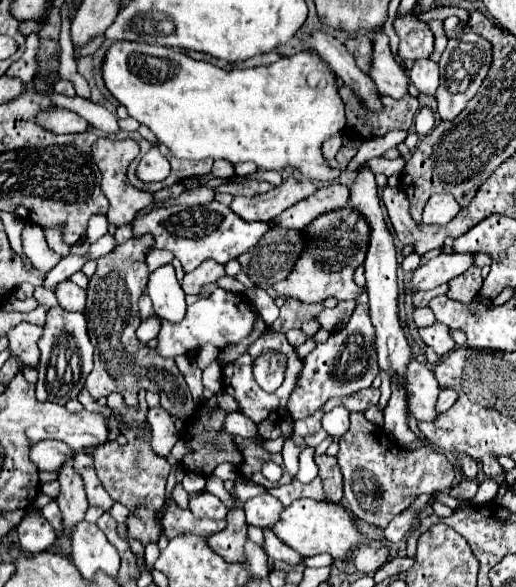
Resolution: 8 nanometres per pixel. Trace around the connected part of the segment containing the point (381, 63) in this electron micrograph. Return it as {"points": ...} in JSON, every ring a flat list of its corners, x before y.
{"points":[[374,34,374,66,370,70,378,92,382,96,404,98,410,86,410,74,390,50,390,40,386,34]]}

